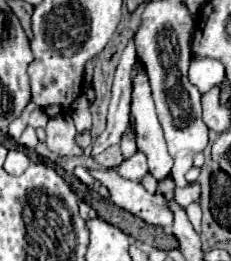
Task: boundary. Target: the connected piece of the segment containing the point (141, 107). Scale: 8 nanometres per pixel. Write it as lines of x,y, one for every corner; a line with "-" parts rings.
144,71
138,73
134,79
134,91
132,91
132,115
136,119
136,145
138,151
146,155
148,169
156,179
162,179
172,169
172,157
168,155
164,133
160,129
156,109
152,105
152,93
150,83

